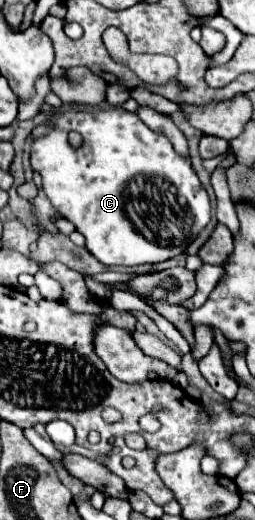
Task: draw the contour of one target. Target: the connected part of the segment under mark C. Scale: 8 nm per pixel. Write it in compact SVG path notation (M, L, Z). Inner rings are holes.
M110 109L110 111L66 111L66 113L56 115L50 123L54 123L56 129L52 133L48 133L46 137L40 137L32 143L32 151L30 151L32 169L42 175L42 189L44 189L46 197L52 201L52 205L56 207L56 211L60 211L68 221L74 223L76 231L80 231L86 237L86 249L104 265L142 265L142 263L160 263L160 261L172 259L176 255L182 255L188 249L188 245L198 237L198 233L210 223L210 213L212 213L210 197L208 197L206 189L202 187L198 175L194 173L192 165L186 159L182 159L180 155L176 155L176 151L172 149L168 139L164 139L162 135L148 129L136 113L118 111L118 109ZM68 131L78 131L82 135L80 147L70 145Z

